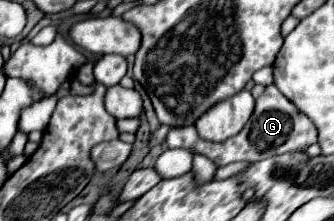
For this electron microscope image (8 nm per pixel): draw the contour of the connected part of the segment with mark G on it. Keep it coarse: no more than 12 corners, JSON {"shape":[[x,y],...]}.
{"shape":[[273,84],[245,128],[219,144],[195,126],[175,128],[169,148],[217,166],[303,152],[317,128]]}

